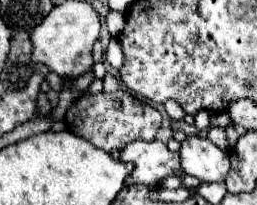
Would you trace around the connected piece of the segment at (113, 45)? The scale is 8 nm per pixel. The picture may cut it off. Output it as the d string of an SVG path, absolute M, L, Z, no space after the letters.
M116 37L110 39L110 45L106 49L106 61L114 67L114 69L120 69L122 65L122 47L120 47L120 41Z

